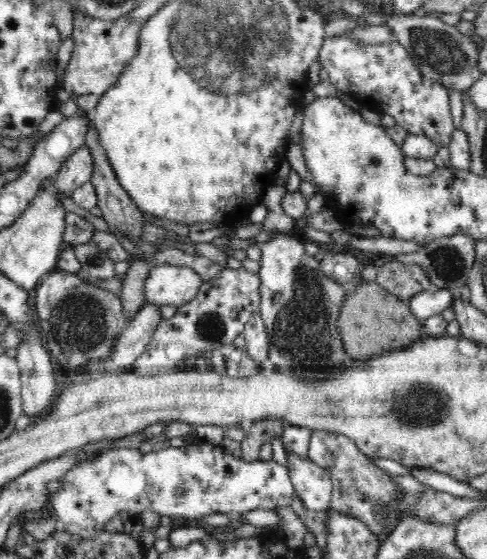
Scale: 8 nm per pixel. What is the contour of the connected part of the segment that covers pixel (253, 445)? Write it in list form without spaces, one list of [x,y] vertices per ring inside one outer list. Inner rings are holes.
[[[275,417],[261,419],[246,426],[247,435],[241,441],[241,460],[252,463],[258,460],[262,445],[272,443],[274,435],[281,435],[287,423]]]

